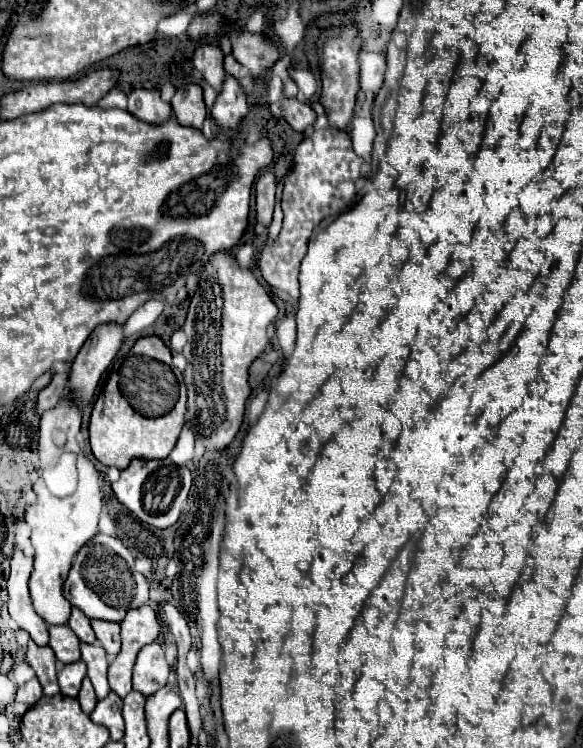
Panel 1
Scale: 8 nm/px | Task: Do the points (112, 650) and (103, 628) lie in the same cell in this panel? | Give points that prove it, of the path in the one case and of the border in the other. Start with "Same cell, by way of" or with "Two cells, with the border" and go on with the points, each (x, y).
Same cell, by way of (110, 647)

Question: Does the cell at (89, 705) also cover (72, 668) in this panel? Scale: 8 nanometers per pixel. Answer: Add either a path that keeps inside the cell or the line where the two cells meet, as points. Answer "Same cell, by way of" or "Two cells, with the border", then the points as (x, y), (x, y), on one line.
Two cells, with the border (77, 698), (79, 691), (81, 690), (83, 679), (86, 676)

